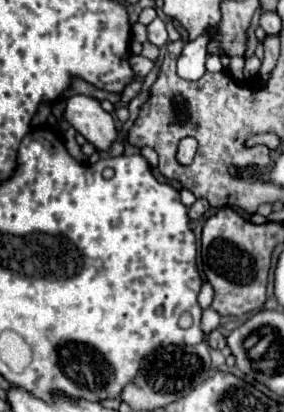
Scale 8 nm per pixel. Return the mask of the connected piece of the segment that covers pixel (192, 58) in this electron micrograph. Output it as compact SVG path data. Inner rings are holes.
M207 34L185 44L179 60L177 60L177 74L185 80L199 80L205 74L205 56L207 56Z

